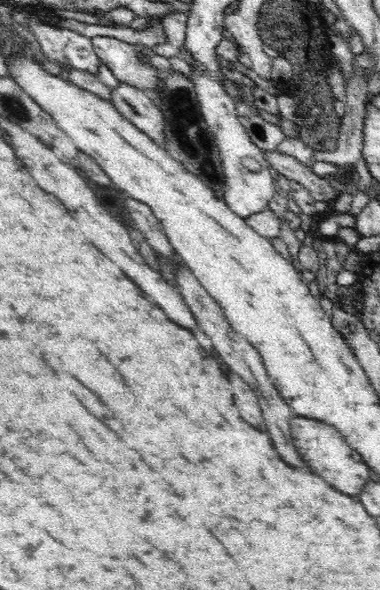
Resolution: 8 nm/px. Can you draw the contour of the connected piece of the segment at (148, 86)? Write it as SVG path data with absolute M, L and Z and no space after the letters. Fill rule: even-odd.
M113 37L90 39L98 58L123 83L154 94L161 82L159 71L141 62L135 47Z

